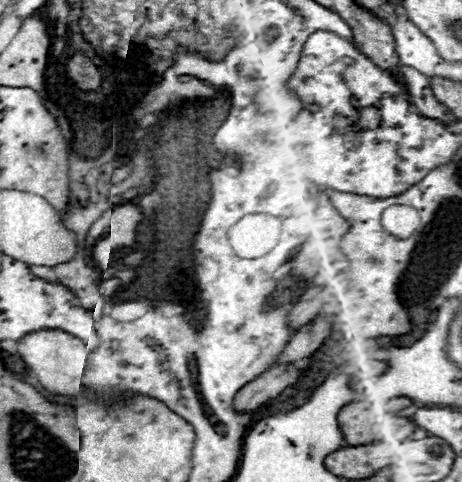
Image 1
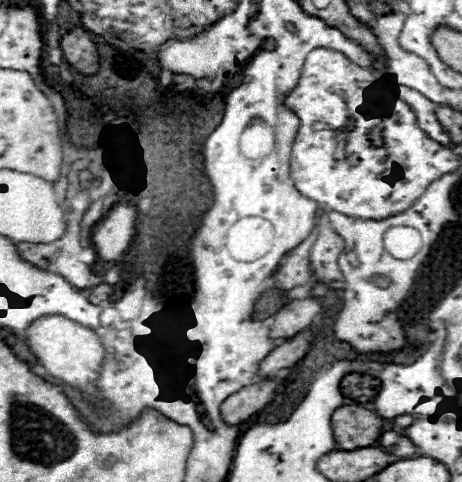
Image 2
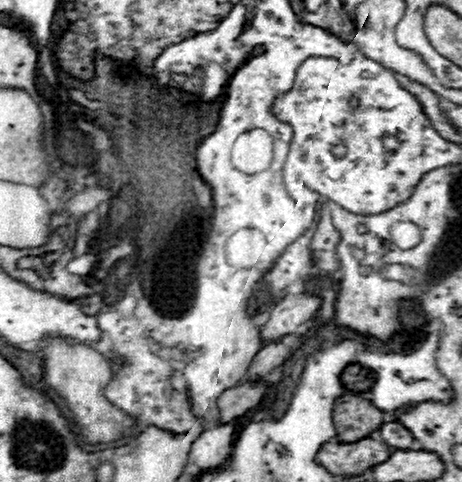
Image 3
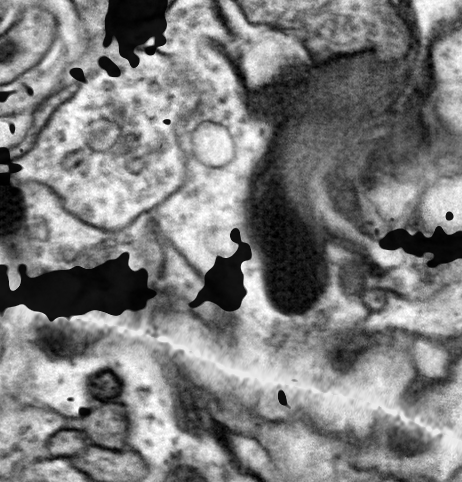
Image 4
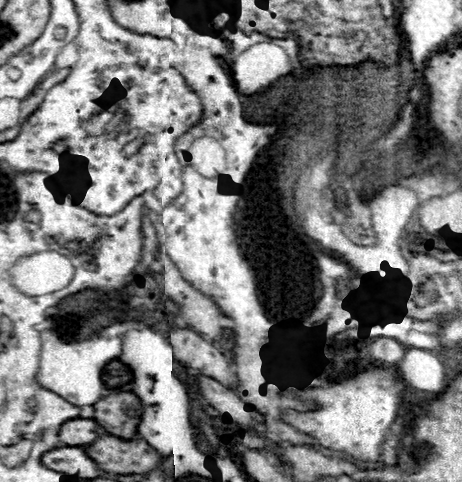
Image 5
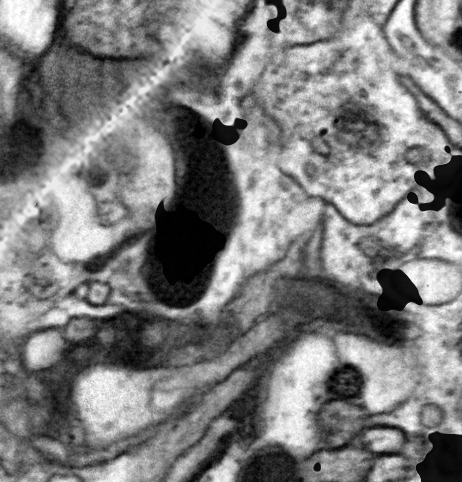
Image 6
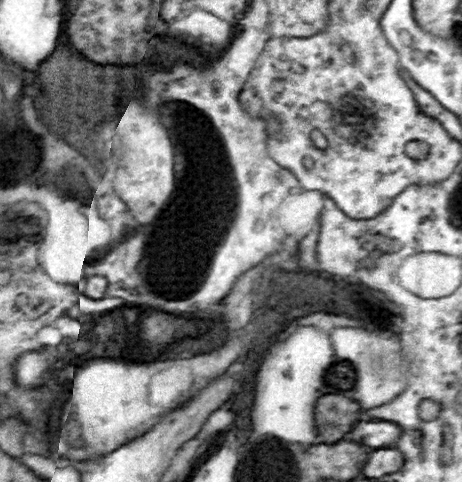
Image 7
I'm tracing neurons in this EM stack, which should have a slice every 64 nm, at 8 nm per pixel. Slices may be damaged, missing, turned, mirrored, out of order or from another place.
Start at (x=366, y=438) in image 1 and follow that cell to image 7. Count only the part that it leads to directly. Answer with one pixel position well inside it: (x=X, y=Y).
(x=334, y=415)

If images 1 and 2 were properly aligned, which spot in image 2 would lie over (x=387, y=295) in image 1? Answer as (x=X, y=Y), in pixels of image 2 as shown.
(x=389, y=314)

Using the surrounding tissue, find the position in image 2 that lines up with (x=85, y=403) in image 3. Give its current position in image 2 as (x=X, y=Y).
(x=89, y=393)

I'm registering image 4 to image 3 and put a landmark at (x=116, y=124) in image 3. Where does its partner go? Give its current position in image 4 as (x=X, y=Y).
(x=348, y=116)

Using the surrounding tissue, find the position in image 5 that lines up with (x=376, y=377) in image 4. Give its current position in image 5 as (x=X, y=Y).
(x=370, y=387)

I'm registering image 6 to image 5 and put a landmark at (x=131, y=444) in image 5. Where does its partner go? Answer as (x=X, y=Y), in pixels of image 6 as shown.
(x=334, y=452)

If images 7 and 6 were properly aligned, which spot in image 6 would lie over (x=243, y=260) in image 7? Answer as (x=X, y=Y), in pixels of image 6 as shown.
(x=245, y=267)

